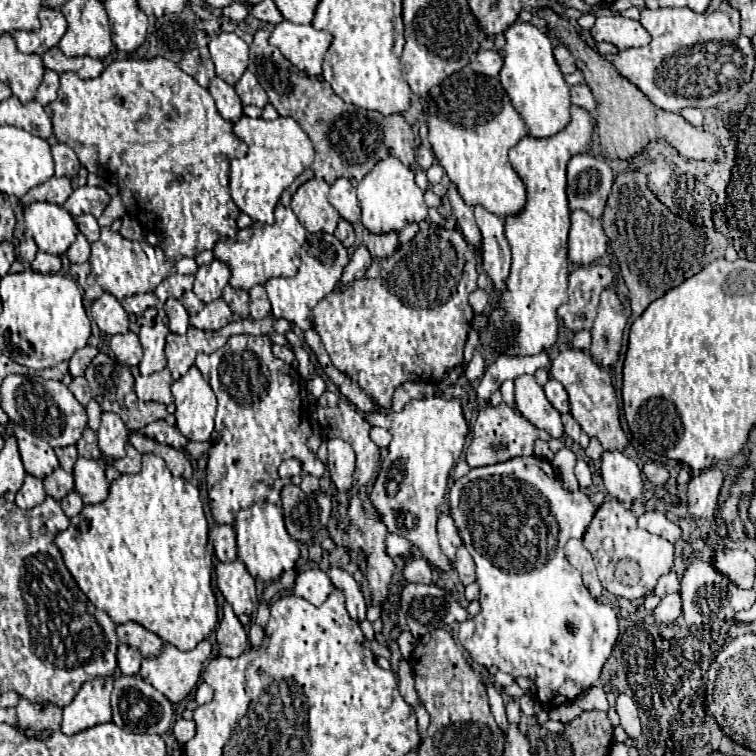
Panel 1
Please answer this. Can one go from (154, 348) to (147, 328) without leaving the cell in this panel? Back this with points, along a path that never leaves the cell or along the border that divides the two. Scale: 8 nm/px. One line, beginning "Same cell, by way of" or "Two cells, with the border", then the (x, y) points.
Same cell, by way of (150, 339)

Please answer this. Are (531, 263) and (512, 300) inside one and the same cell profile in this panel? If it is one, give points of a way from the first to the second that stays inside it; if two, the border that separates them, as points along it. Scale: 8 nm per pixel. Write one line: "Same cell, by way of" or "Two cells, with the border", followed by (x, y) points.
Same cell, by way of (515, 299)

